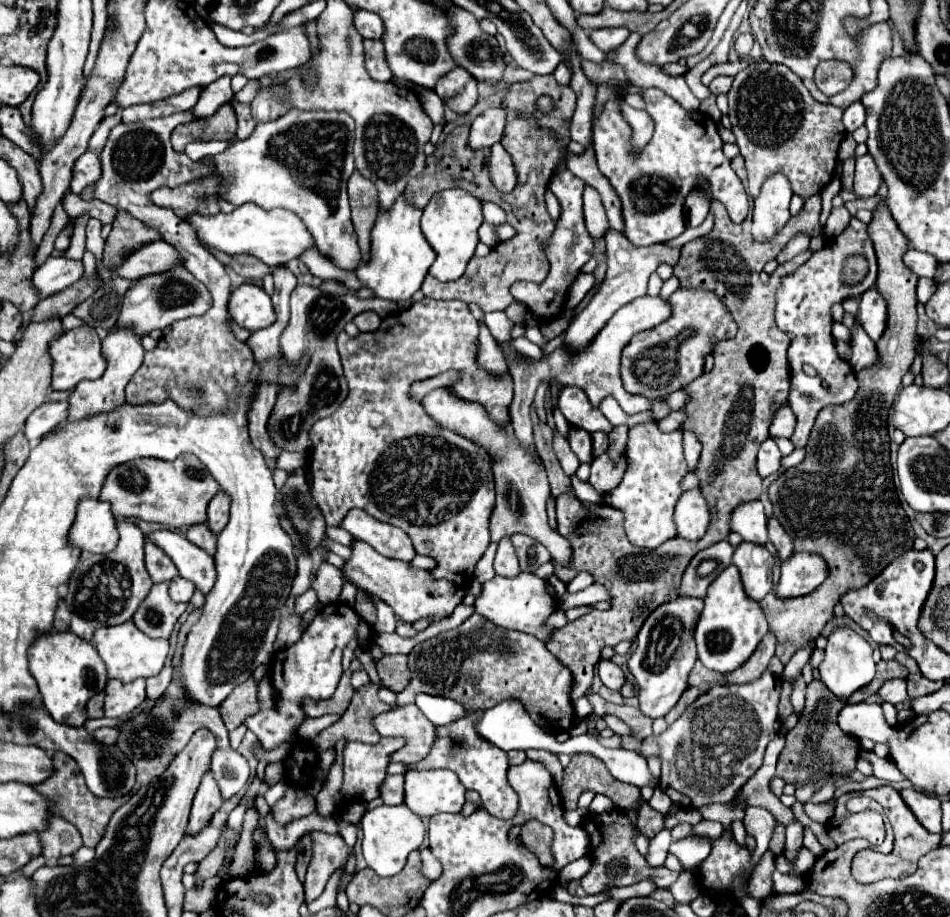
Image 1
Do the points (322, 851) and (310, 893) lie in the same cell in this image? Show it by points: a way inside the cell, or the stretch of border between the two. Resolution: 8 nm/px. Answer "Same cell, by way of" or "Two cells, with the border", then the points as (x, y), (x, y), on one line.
Same cell, by way of (322, 873)

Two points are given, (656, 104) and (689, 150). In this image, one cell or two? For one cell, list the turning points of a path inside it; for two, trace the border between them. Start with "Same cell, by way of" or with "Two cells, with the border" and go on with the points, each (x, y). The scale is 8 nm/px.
Same cell, by way of (685, 143)

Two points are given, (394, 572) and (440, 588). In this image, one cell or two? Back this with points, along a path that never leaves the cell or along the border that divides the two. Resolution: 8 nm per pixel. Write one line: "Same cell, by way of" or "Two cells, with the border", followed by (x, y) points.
Same cell, by way of (417, 585)

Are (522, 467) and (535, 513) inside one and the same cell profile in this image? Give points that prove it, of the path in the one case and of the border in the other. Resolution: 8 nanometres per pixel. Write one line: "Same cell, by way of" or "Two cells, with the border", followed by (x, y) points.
Same cell, by way of (534, 512)

